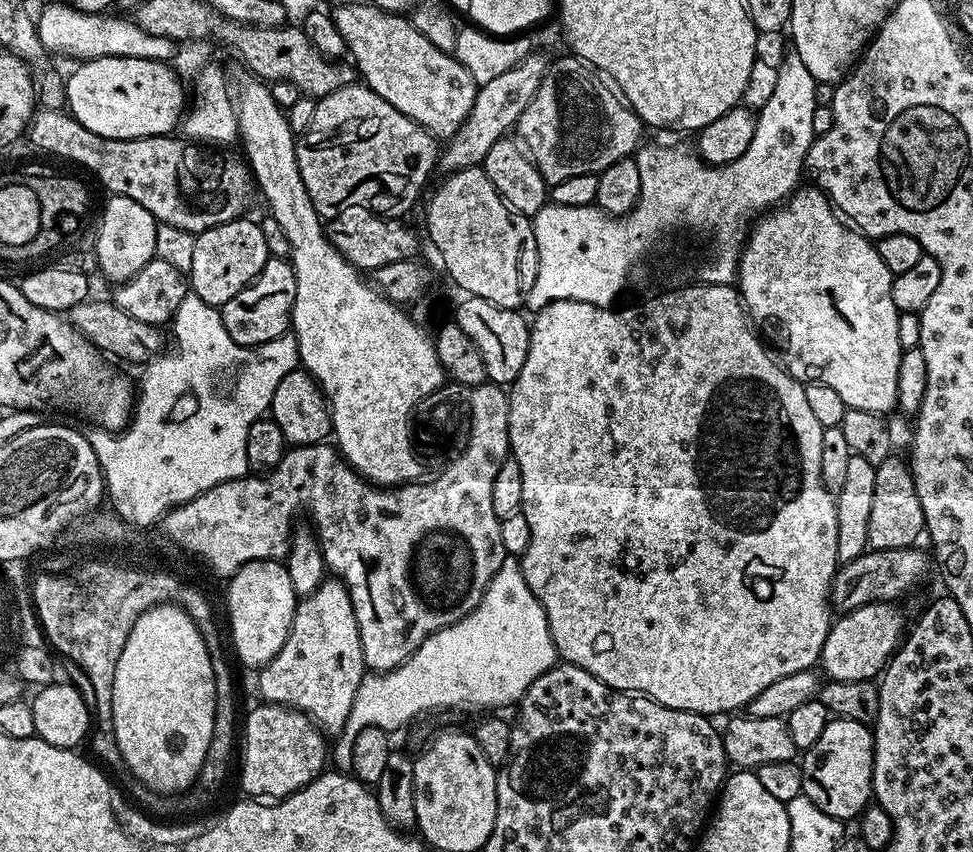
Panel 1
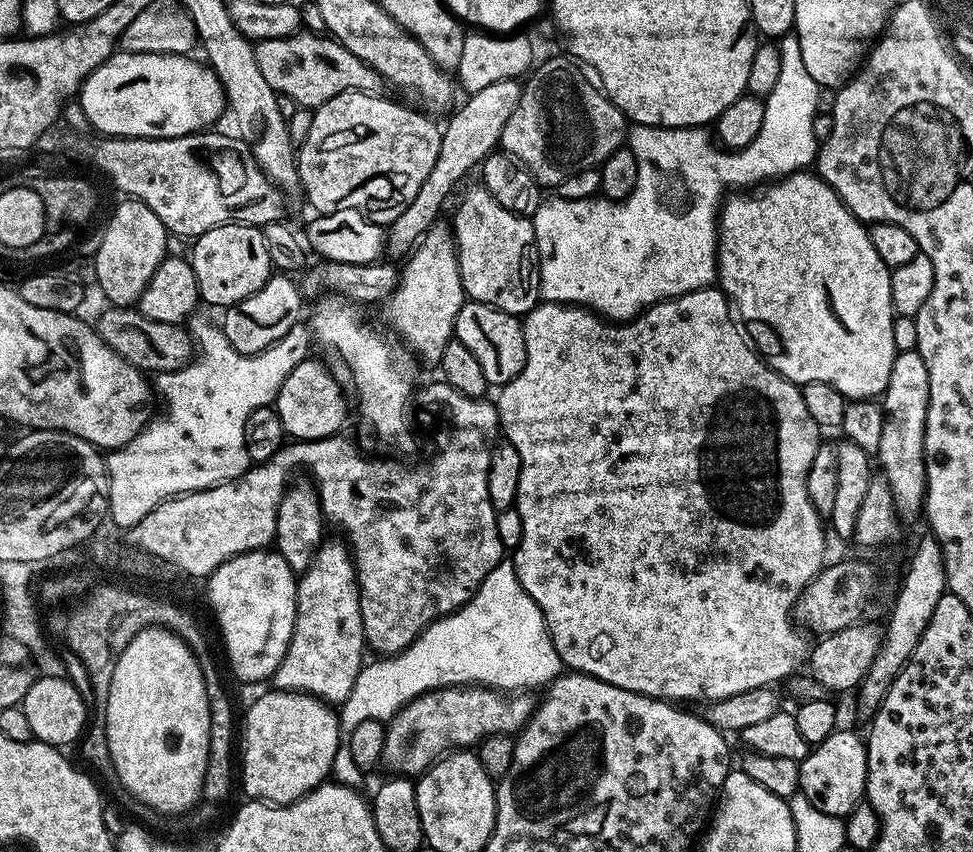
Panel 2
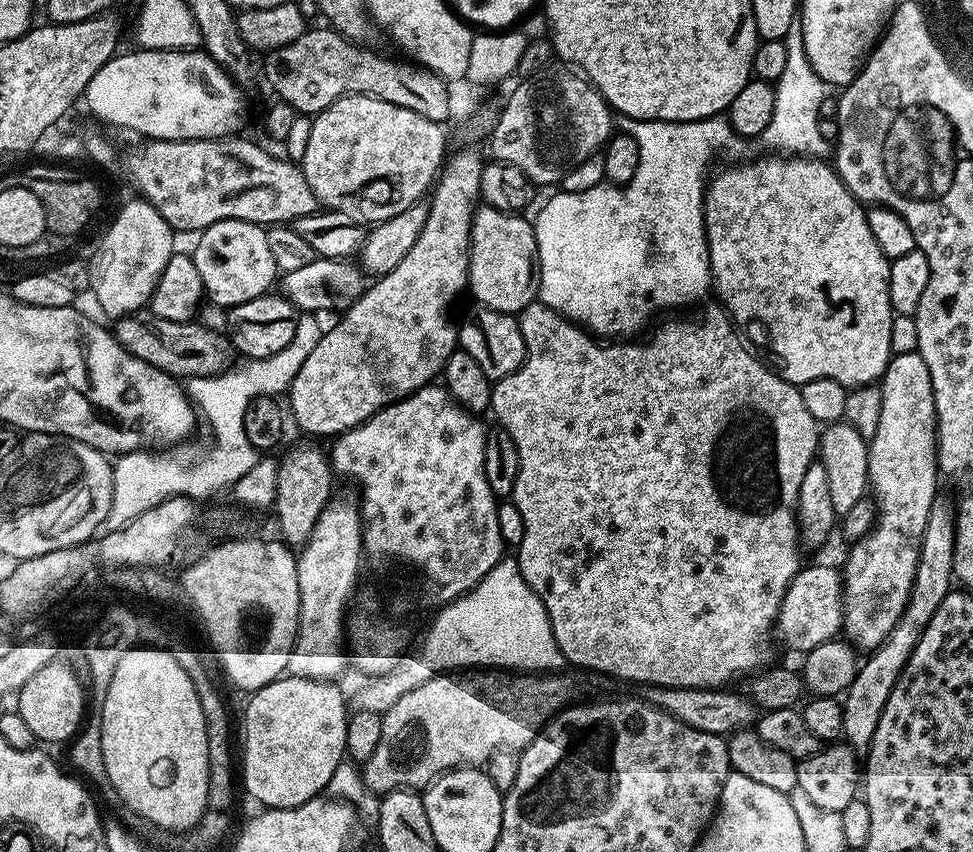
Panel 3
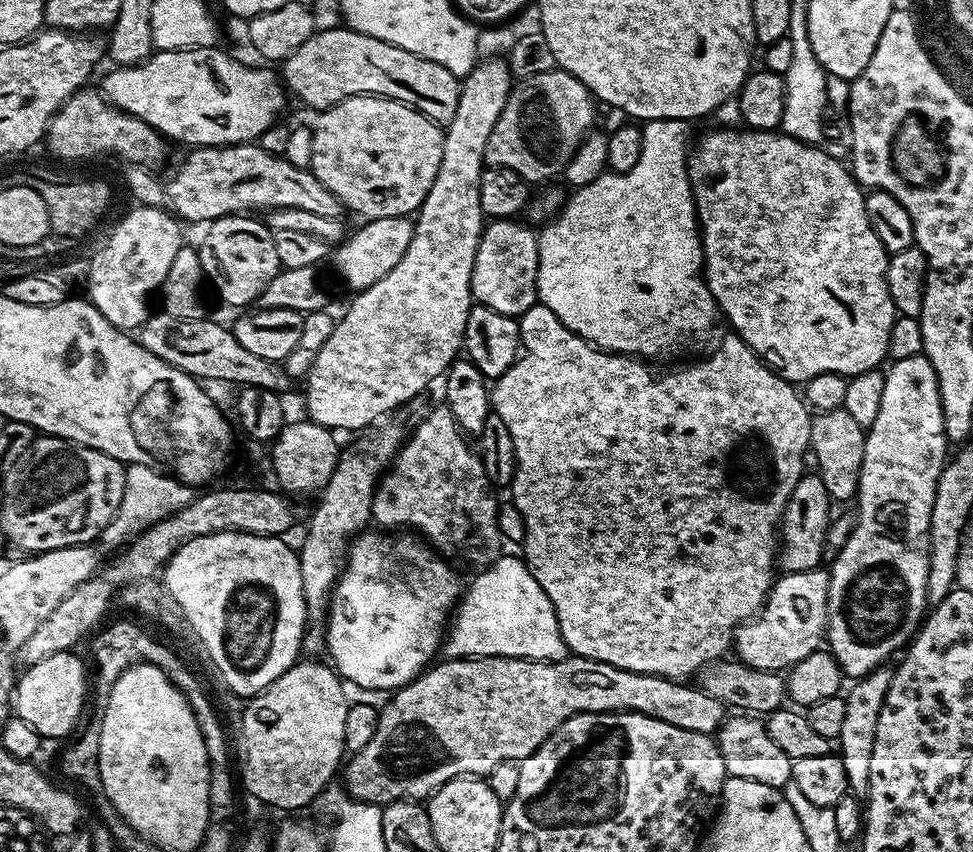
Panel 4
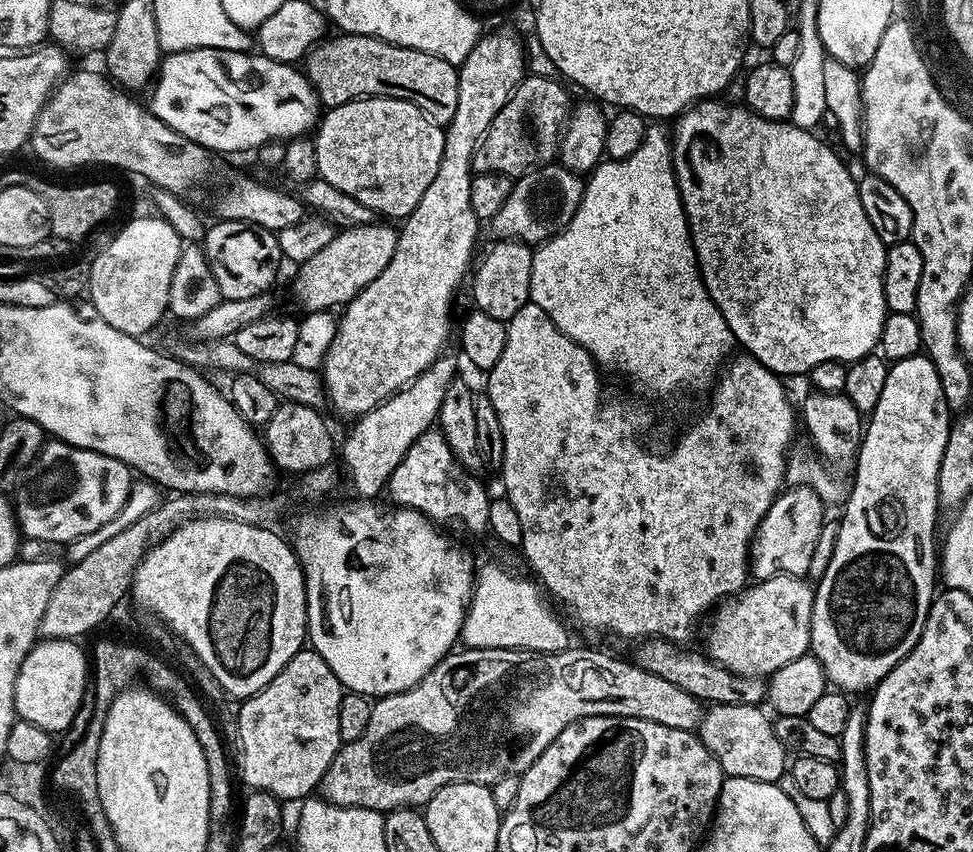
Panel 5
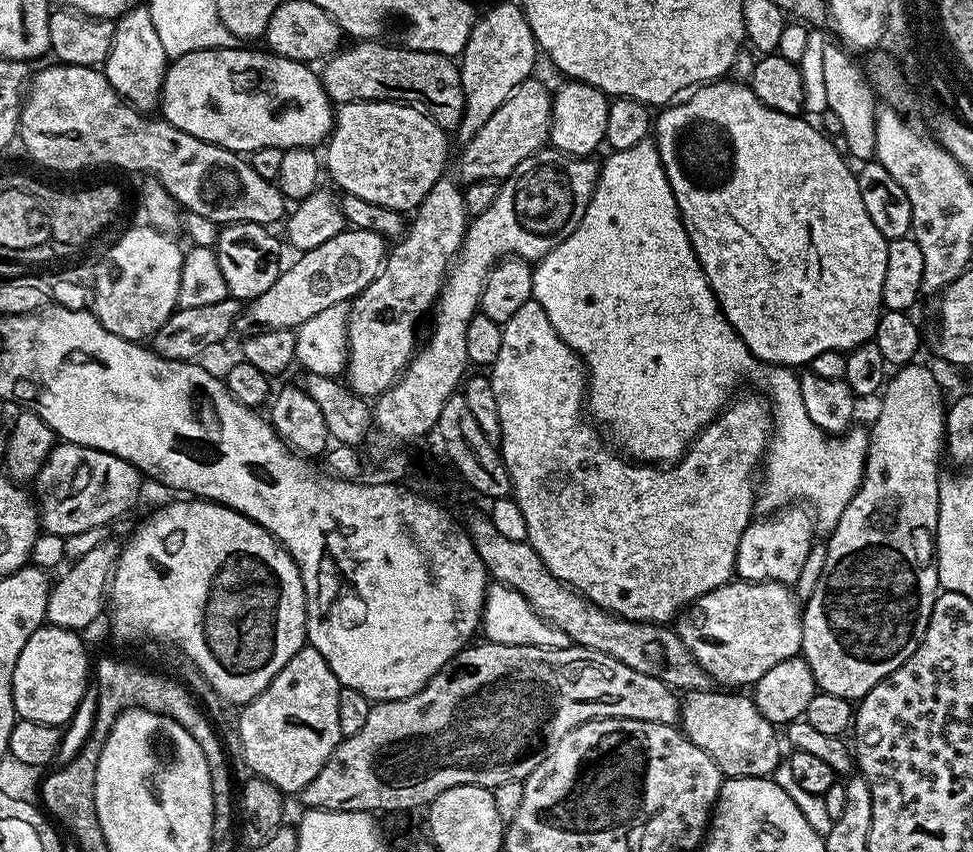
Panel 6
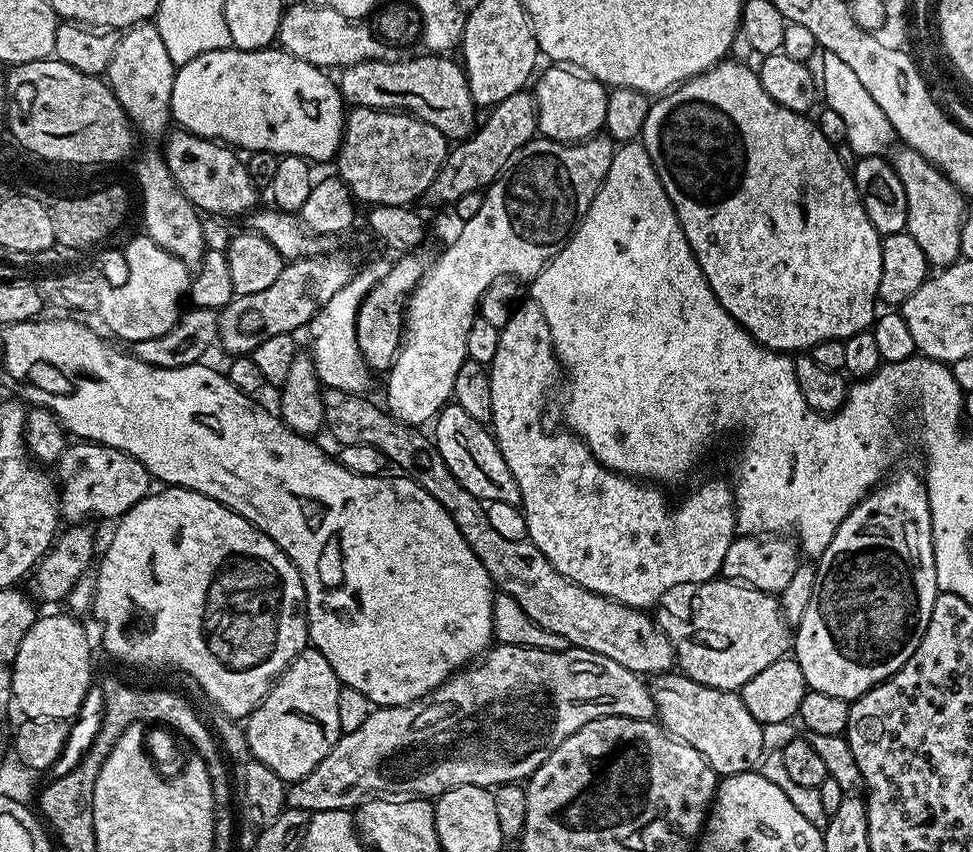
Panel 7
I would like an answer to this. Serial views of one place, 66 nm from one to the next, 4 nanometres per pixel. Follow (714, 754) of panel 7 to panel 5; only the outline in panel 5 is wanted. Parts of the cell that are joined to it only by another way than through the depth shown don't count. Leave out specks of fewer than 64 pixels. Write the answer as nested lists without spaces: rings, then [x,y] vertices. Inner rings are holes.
[[[713,704],[703,713],[698,729],[700,741],[716,755],[725,777],[754,778],[775,784],[785,776],[790,756],[784,751],[782,742],[778,742],[772,729],[773,721],[764,710],[760,706]]]

